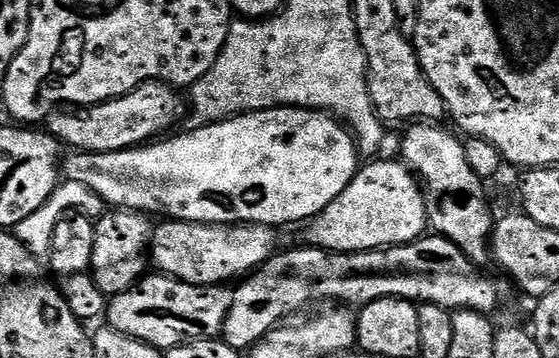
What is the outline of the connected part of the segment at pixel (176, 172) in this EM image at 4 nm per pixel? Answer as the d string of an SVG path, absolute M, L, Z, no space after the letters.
M273 107L267 111L247 111L244 115L233 115L231 119L219 119L217 123L208 123L205 127L194 127L188 135L176 138L174 141L168 142L166 145L160 145L161 143L154 143L151 145L143 145L135 147L129 151L109 151L103 155L91 155L89 153L74 153L71 154L71 159L64 163L64 175L71 183L83 183L88 185L93 191L102 198L111 208L125 209L128 211L140 211L147 216L155 217L154 215L162 215L158 217L165 217L170 221L177 221L180 223L257 223L259 227L272 227L275 229L282 229L285 223L302 223L314 218L315 215L319 215L328 205L332 205L332 201L336 201L336 197L340 197L340 193L344 193L344 189L348 189L348 185L352 181L352 177L357 173L360 166L360 152L358 150L357 142L348 130L345 123L339 121L335 116L325 111L312 111L308 107Z

